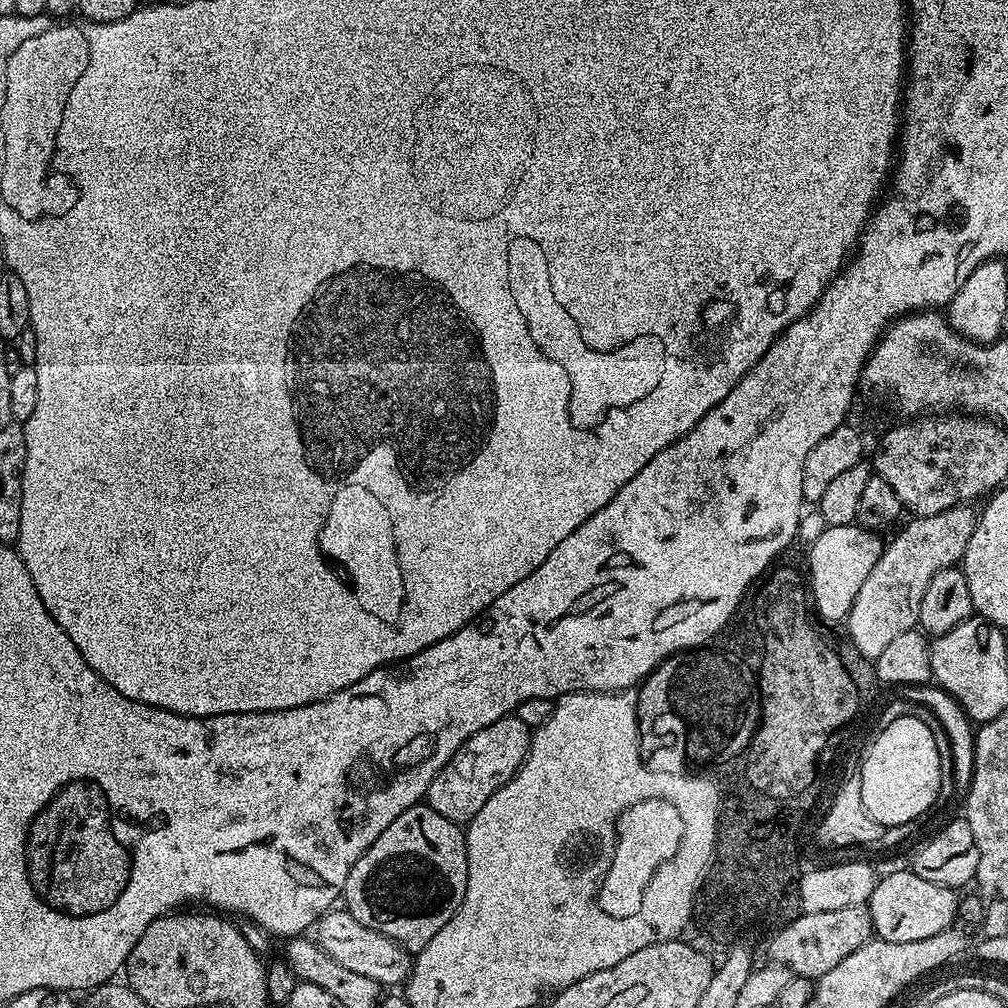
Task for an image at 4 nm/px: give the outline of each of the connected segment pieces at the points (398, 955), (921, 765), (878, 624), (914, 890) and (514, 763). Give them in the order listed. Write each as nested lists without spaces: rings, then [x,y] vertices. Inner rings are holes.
[[[333,910],[320,917],[314,925],[314,939],[326,954],[330,954],[330,958],[334,958],[334,962],[338,962],[338,966],[366,974],[366,978],[374,978],[374,982],[382,986],[403,985],[412,972],[414,960],[408,949],[378,934],[378,930],[362,926],[362,922],[358,922],[358,918],[351,916],[347,910]]]
[[[905,714],[893,715],[890,724],[879,731],[876,741],[869,743],[863,753],[862,802],[870,818],[879,824],[908,824],[937,803],[939,758],[936,740],[924,722]]]
[[[961,506],[942,514],[909,519],[909,524],[892,541],[887,541],[884,553],[866,582],[862,582],[862,590],[858,590],[848,611],[848,636],[859,655],[874,662],[898,634],[911,632],[919,625],[926,586],[930,586],[934,576],[942,570],[957,567],[963,561],[966,546],[970,546],[970,536],[974,534],[978,519],[977,513],[970,509]]]
[[[907,870],[902,873],[881,876],[877,879],[876,889],[866,905],[868,913],[872,915],[874,932],[879,939],[890,942],[918,942],[922,938],[936,938],[953,923],[957,923],[956,906],[958,896],[951,888],[943,888],[934,882],[926,882],[926,878],[918,878],[918,874]]]
[[[515,714],[504,716],[498,722],[486,726],[486,730],[478,730],[456,751],[442,766],[442,770],[428,787],[427,804],[442,818],[450,818],[456,824],[464,826],[473,820],[486,806],[490,794],[494,794],[506,782],[510,782],[517,770],[524,765],[528,757],[528,747],[532,745],[532,732]]]

